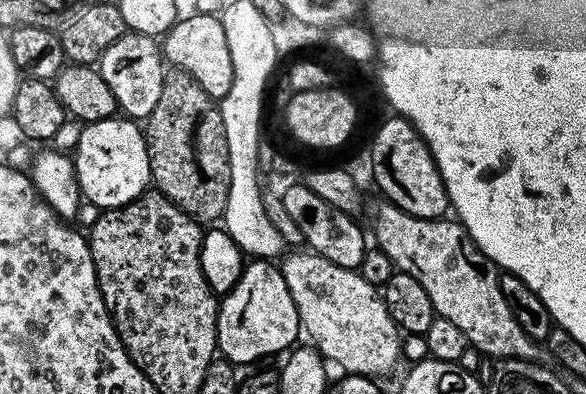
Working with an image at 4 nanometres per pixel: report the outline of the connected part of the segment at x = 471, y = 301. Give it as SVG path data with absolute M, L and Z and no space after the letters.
M381 202L373 216L373 236L377 239L378 246L385 251L386 258L394 264L392 267L396 271L411 274L411 278L415 278L415 282L419 282L419 286L427 290L428 296L431 297L431 306L435 306L437 315L447 318L447 322L452 322L454 326L459 326L459 330L467 334L469 347L478 348L482 357L494 356L494 361L497 362L503 360L541 362L546 359L546 349L538 341L530 338L527 330L523 330L523 326L519 326L519 322L515 320L515 314L511 314L511 306L507 306L507 298L501 289L502 273L497 265L486 258L483 250L479 250L479 246L475 246L468 230L456 219L415 218L399 210L399 206Z

